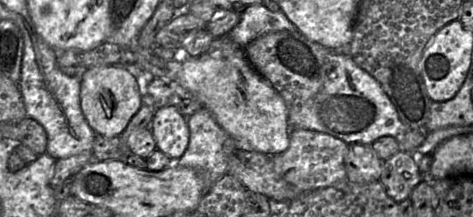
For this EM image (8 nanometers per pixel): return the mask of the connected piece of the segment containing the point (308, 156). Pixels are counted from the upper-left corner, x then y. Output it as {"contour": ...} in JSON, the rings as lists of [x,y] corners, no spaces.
{"contour":[[[291,129],[289,147],[274,155],[274,171],[301,192],[309,192],[335,184],[347,177],[345,155],[348,144],[332,135],[307,130]]]}

